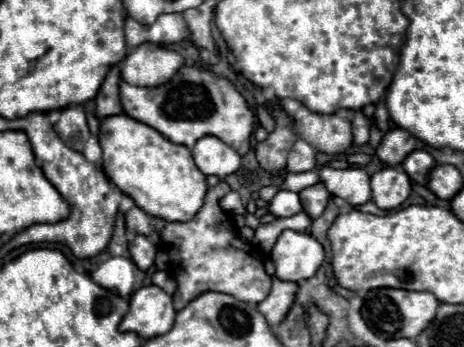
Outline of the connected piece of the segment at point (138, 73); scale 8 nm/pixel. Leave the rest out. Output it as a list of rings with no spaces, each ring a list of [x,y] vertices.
[[[142,43],[132,49],[120,63],[122,79],[130,85],[156,87],[168,83],[174,73],[184,65],[184,57],[174,49]]]

